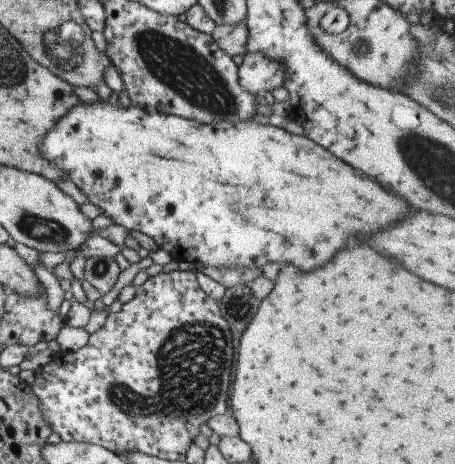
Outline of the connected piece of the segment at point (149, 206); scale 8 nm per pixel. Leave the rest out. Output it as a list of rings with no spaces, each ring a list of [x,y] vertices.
[[[101,100],[97,104],[78,102],[55,124],[55,128],[51,128],[42,138],[40,148],[41,156],[45,156],[45,160],[60,168],[66,178],[71,180],[87,196],[89,203],[103,210],[103,215],[108,216],[115,224],[119,224],[127,230],[134,229],[146,234],[151,240],[154,240],[158,248],[165,250],[175,261],[189,262],[191,265],[199,262],[199,264],[211,268],[245,267],[261,269],[267,263],[282,263],[292,264],[303,272],[311,272],[311,270],[327,264],[335,252],[343,250],[349,238],[369,236],[373,232],[379,232],[379,230],[399,222],[403,216],[407,216],[411,212],[409,204],[403,198],[383,190],[375,180],[371,180],[365,174],[361,174],[359,170],[351,168],[349,164],[345,164],[340,158],[333,156],[328,150],[321,148],[307,137],[292,135],[282,127],[261,125],[252,119],[234,122],[234,124],[219,121],[218,123],[204,125],[193,119],[187,120],[155,111],[147,112],[131,102],[129,108],[125,110],[119,104],[113,107],[108,102]]]

